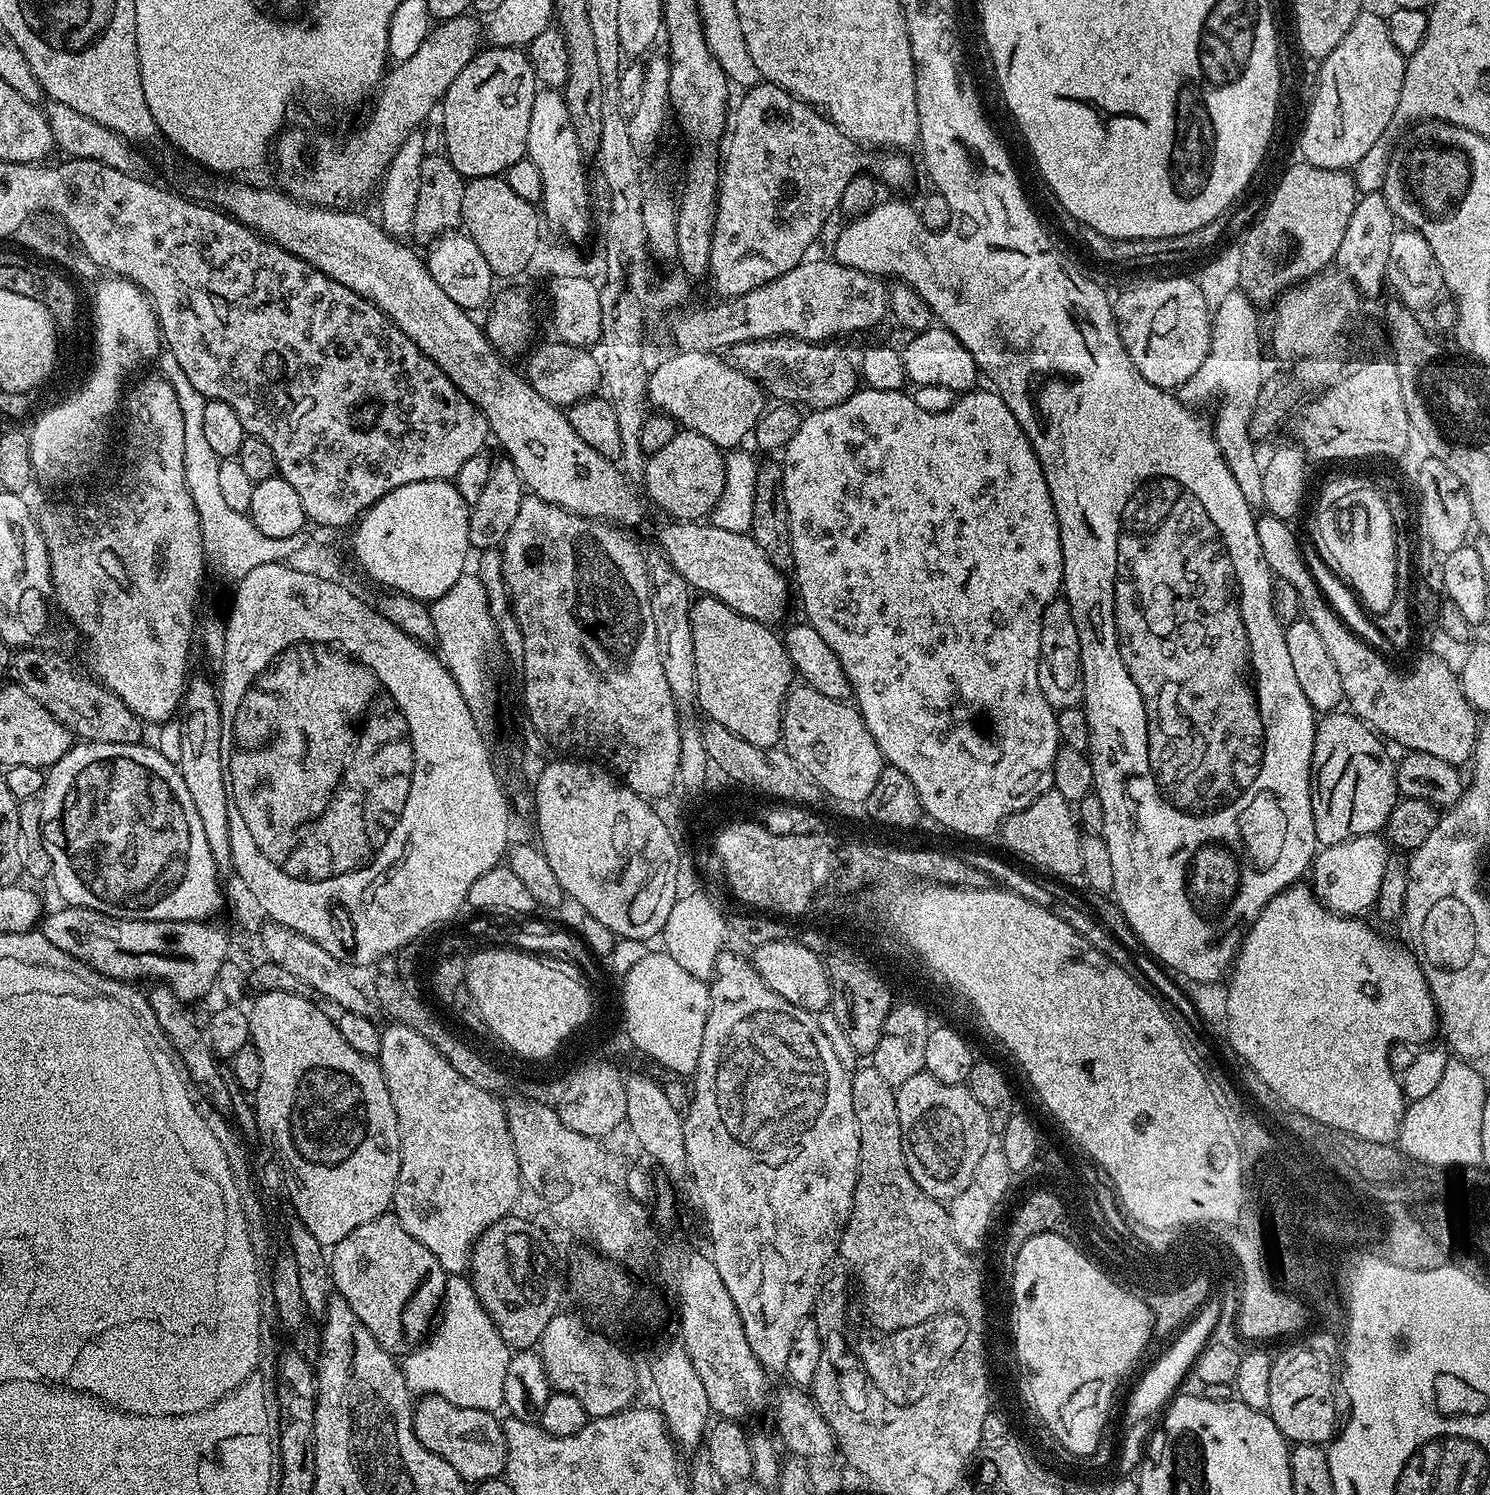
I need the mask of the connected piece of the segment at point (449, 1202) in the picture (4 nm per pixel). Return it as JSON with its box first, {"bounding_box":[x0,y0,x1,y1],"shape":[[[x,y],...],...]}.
{"bounding_box":[378,1022,522,1274],"shape":[[[395,1022],[389,1023],[388,1026],[389,1028],[385,1027],[380,1034],[382,1046],[378,1063],[386,1078],[386,1090],[390,1090],[390,1102],[394,1102],[394,1114],[398,1118],[398,1130],[400,1131],[400,1165],[398,1166],[398,1182],[394,1186],[391,1211],[398,1218],[398,1222],[402,1222],[406,1234],[410,1234],[410,1238],[422,1242],[422,1246],[426,1246],[426,1250],[430,1250],[430,1254],[434,1254],[434,1258],[438,1258],[438,1262],[442,1262],[445,1272],[460,1274],[469,1267],[472,1259],[472,1247],[476,1245],[476,1239],[494,1222],[509,1215],[515,1209],[512,1207],[520,1200],[522,1181],[518,1154],[514,1150],[514,1141],[508,1129],[508,1115],[504,1113],[504,1104],[495,1095],[487,1093],[486,1090],[480,1090],[473,1083],[462,1078],[449,1062],[446,1062],[446,1058],[430,1042],[422,1038],[417,1030]]]}

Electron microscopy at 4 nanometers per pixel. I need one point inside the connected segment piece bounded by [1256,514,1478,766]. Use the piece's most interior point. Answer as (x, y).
(1426, 710)

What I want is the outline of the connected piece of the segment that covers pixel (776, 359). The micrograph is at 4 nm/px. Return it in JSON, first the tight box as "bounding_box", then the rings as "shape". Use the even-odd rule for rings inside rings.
{"bounding_box":[726,336,858,410],"shape":[[[771,336],[765,340],[738,342],[732,348],[727,349],[726,359],[740,372],[759,380],[761,388],[769,397],[776,396],[772,398],[786,404],[797,405],[804,410],[815,410],[838,406],[843,400],[849,400],[852,393],[858,388],[857,377],[855,375],[853,375],[854,377],[848,376],[847,350],[839,348],[836,344],[839,343],[799,340],[797,336]]]}

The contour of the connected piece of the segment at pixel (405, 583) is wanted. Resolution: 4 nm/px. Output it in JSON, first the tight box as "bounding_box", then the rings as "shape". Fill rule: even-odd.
{"bounding_box":[352,480,470,602],"shape":[[[446,480],[430,482],[410,482],[390,490],[374,506],[364,511],[356,521],[352,532],[352,556],[360,563],[360,568],[384,590],[401,592],[425,602],[442,598],[460,576],[465,575],[464,563],[468,560],[468,514],[470,505],[458,494],[455,483]]]}

